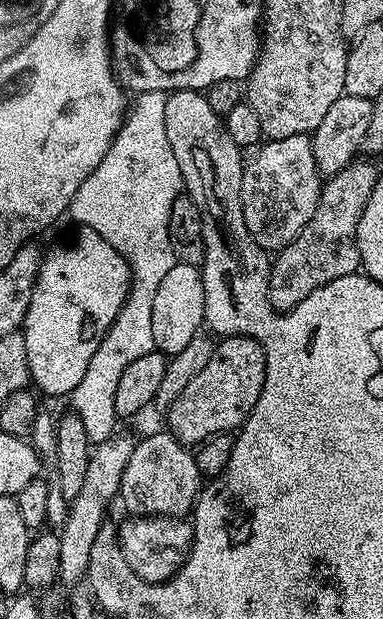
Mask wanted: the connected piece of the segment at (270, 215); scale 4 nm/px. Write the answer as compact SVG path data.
M305 133L265 142L256 152L243 171L243 218L254 241L272 253L288 246L313 217L323 189L322 175L316 168L311 138Z

